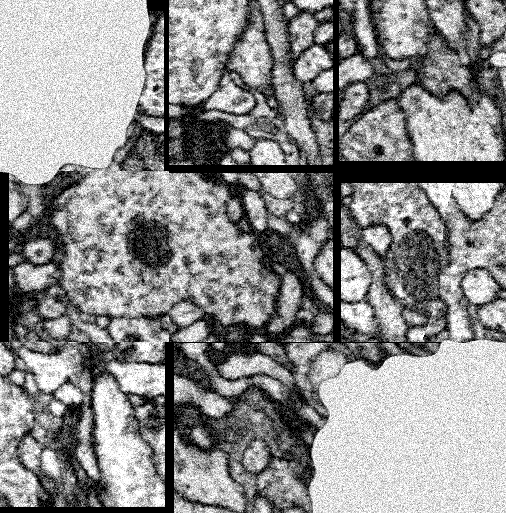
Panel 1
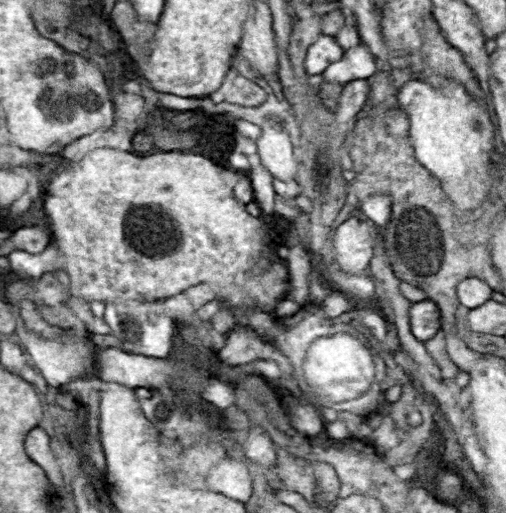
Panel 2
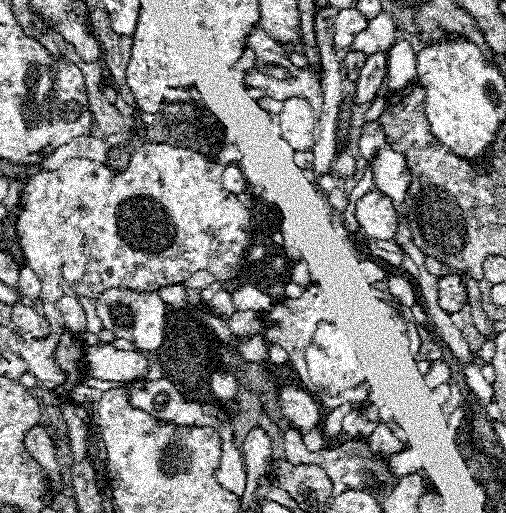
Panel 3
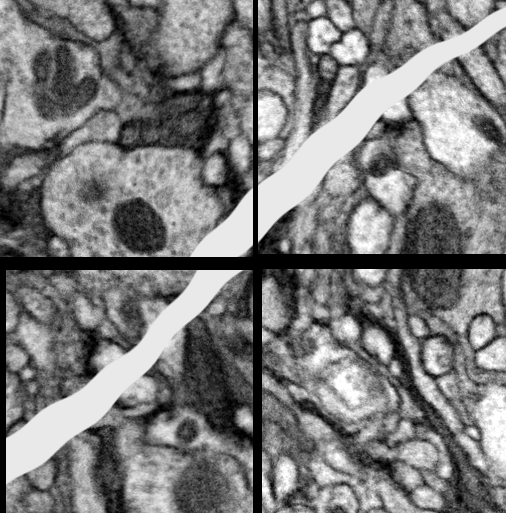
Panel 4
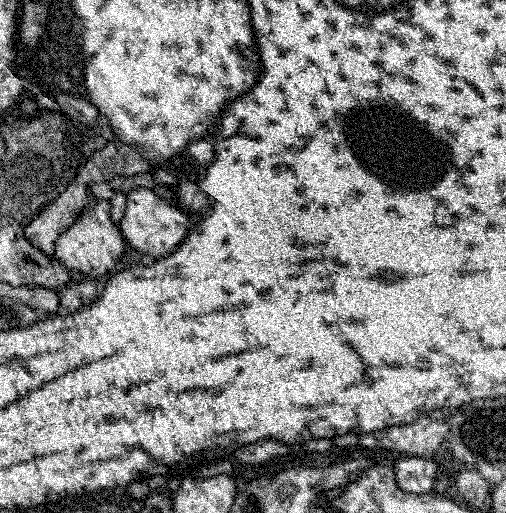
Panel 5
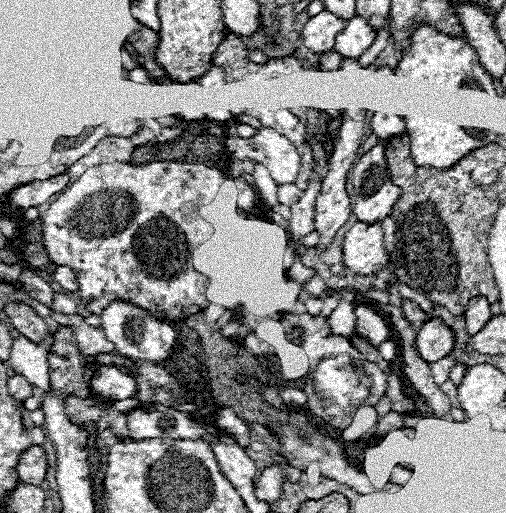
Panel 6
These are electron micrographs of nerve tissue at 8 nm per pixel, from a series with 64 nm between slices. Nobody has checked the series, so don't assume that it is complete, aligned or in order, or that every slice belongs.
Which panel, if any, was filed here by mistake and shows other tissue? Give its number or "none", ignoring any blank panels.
5

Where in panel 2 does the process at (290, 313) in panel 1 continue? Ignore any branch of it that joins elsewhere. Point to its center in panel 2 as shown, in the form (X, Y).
(300, 263)

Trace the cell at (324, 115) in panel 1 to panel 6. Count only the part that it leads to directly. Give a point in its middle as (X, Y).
(331, 62)

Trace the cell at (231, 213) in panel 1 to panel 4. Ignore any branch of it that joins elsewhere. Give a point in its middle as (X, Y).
(214, 168)

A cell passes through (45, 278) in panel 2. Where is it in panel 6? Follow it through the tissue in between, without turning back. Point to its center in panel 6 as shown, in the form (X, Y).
(64, 303)

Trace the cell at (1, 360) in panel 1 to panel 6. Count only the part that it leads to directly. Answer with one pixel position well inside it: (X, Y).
(21, 390)

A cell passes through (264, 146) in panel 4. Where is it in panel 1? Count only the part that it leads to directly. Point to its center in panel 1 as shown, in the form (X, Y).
(279, 207)

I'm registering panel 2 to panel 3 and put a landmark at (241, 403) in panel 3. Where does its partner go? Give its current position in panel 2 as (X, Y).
(243, 413)

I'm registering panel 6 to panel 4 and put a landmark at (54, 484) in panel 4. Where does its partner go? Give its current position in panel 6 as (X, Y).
(46, 479)

